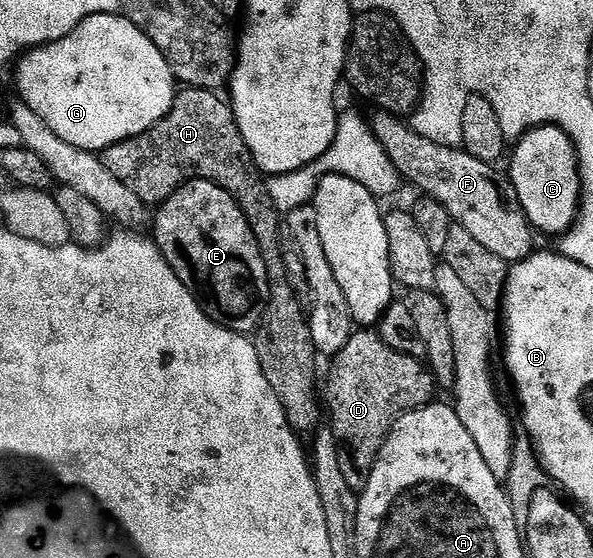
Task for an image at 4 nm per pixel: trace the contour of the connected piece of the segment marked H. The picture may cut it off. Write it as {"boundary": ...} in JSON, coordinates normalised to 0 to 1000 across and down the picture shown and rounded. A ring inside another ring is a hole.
{"boundary":[[[315,154],[295,168],[290,195],[256,231],[180,263],[169,283],[182,310],[209,324],[211,335],[223,339],[223,346],[229,346],[229,353],[248,367],[272,367],[297,337],[324,321],[351,321],[395,355],[438,439],[455,498],[449,552],[425,600],[428,624],[438,640],[438,661],[445,661],[445,676],[452,676],[459,704],[472,711],[472,726],[489,767],[499,776],[528,774],[538,763],[540,672],[536,679],[530,667],[533,631],[523,573],[511,538],[509,543],[503,538],[481,482],[469,478],[476,471],[479,400],[472,380],[459,367],[449,321],[437,306],[418,260],[411,260],[411,246],[398,224],[395,194],[366,163]]]}

